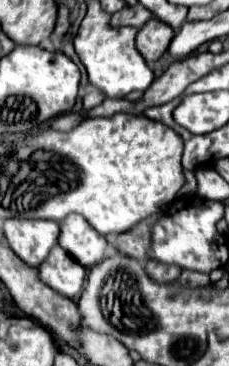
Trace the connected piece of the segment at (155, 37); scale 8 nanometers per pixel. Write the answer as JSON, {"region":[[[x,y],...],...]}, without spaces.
{"region":[[[151,18],[137,32],[137,50],[143,54],[147,62],[157,60],[167,52],[171,38],[173,38],[173,28],[157,18]]]}

